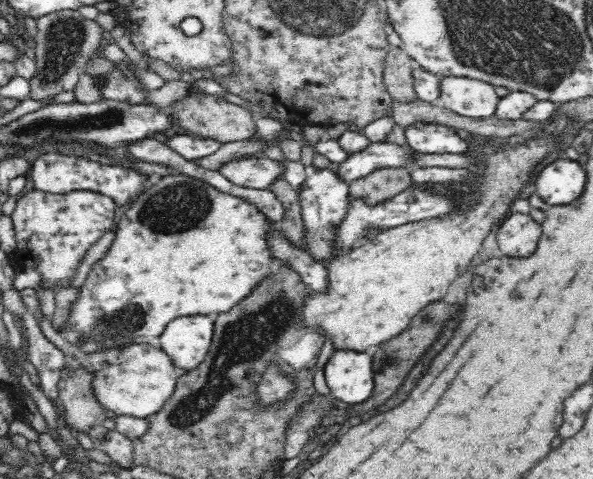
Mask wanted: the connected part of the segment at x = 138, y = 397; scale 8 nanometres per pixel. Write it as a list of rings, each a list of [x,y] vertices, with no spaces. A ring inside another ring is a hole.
[[[27,288],[20,291],[20,298],[37,318],[40,331],[47,340],[62,351],[72,363],[79,364],[86,371],[94,373],[92,380],[94,396],[112,416],[130,415],[146,419],[147,416],[158,412],[174,394],[180,373],[175,370],[172,359],[160,347],[152,347],[149,343],[136,343],[108,352],[85,352],[82,348],[64,340],[60,332],[52,326],[51,318],[46,318],[42,314],[36,289]],[[101,362],[107,362],[107,365],[102,366]]]

